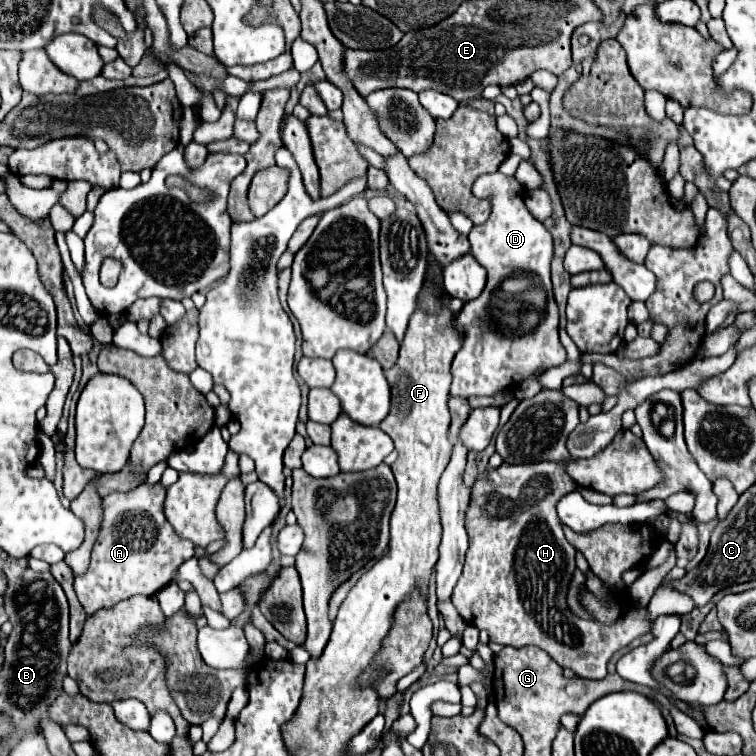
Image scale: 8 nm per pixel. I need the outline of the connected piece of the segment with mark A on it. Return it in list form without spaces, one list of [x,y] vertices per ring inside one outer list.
[[[140,484],[138,488],[132,488],[128,492],[114,492],[102,500],[104,522],[92,550],[90,566],[82,576],[76,576],[74,580],[74,590],[86,614],[94,614],[100,608],[112,608],[118,602],[128,600],[130,596],[136,596],[136,594],[142,594],[142,596],[156,594],[160,588],[164,588],[174,580],[178,568],[186,560],[196,556],[196,544],[176,536],[176,532],[164,518],[164,512],[162,512],[164,496],[166,496],[166,490],[160,484],[154,484],[154,486]]]

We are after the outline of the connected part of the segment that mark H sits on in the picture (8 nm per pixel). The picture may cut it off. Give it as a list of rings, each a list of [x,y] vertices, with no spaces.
[[[502,464],[498,468],[484,470],[472,486],[472,498],[466,510],[466,532],[470,538],[470,548],[466,552],[464,572],[452,594],[452,604],[466,624],[476,626],[478,630],[486,630],[490,634],[490,642],[502,646],[534,644],[548,652],[562,668],[572,668],[576,676],[600,680],[606,676],[606,664],[610,656],[616,650],[628,646],[634,638],[650,632],[650,622],[646,620],[646,610],[642,608],[628,610],[624,618],[618,618],[612,624],[584,620],[568,608],[566,594],[576,570],[576,550],[564,536],[556,504],[562,496],[566,496],[566,492],[574,490],[576,484],[570,480],[570,476],[566,476],[560,464]]]

